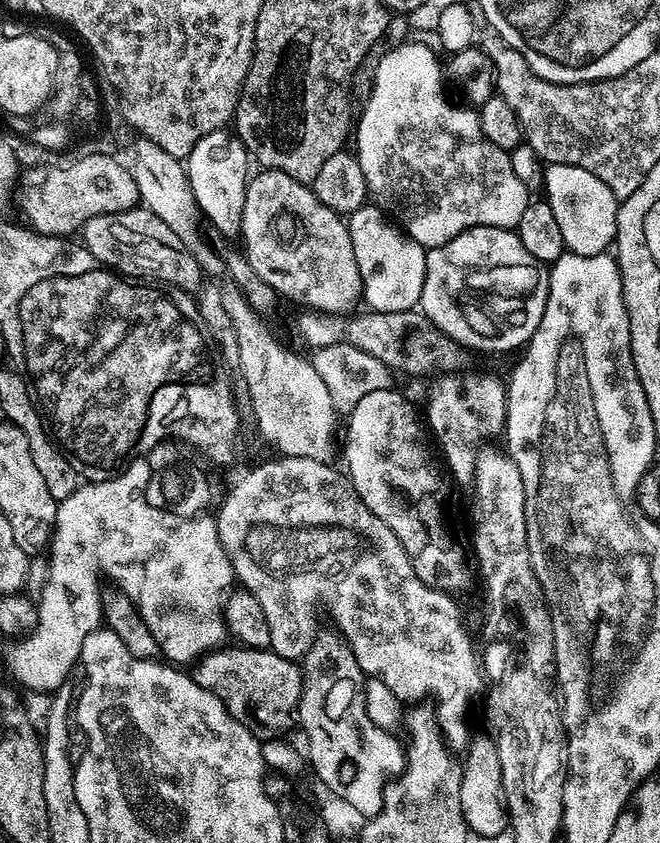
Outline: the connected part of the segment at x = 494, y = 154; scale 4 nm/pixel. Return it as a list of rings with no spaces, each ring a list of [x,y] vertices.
[[[405,42],[389,47],[381,55],[368,100],[354,124],[354,155],[362,166],[371,203],[426,250],[474,226],[515,230],[530,202],[530,190],[518,182],[509,153],[480,133],[479,115],[471,107],[459,108],[444,97],[444,84],[442,60],[426,45]]]

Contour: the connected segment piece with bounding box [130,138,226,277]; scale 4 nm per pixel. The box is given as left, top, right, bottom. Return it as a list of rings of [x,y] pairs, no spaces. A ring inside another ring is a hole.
[[[145,138],[138,140],[134,144],[137,160],[130,171],[132,177],[136,179],[136,185],[140,191],[140,204],[149,208],[158,218],[162,218],[162,222],[166,222],[166,226],[170,226],[170,230],[174,230],[174,234],[178,234],[178,238],[182,238],[182,246],[186,246],[186,250],[190,250],[190,254],[194,254],[201,269],[209,277],[220,275],[223,277],[226,272],[223,255],[212,249],[211,242],[204,237],[204,232],[200,229],[202,213],[194,198],[194,190],[188,181],[187,167],[181,161],[175,160],[154,141]]]

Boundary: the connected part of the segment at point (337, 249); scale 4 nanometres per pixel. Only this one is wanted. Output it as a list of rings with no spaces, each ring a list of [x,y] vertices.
[[[276,168],[260,170],[257,173],[248,182],[240,231],[242,241],[244,240],[242,251],[254,274],[258,274],[258,278],[262,278],[264,282],[270,282],[277,297],[284,299],[285,296],[296,304],[309,304],[312,307],[309,309],[317,313],[333,318],[340,318],[343,312],[355,313],[356,303],[361,303],[365,289],[364,279],[354,258],[354,242],[350,242],[348,225],[342,219],[341,213],[330,210],[330,206],[323,204],[309,185],[290,178],[290,174]]]

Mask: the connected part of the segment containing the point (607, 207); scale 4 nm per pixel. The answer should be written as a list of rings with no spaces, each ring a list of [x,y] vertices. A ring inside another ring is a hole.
[[[550,164],[544,169],[543,195],[562,230],[564,247],[574,254],[599,256],[613,247],[616,239],[618,201],[610,186],[582,166]]]

